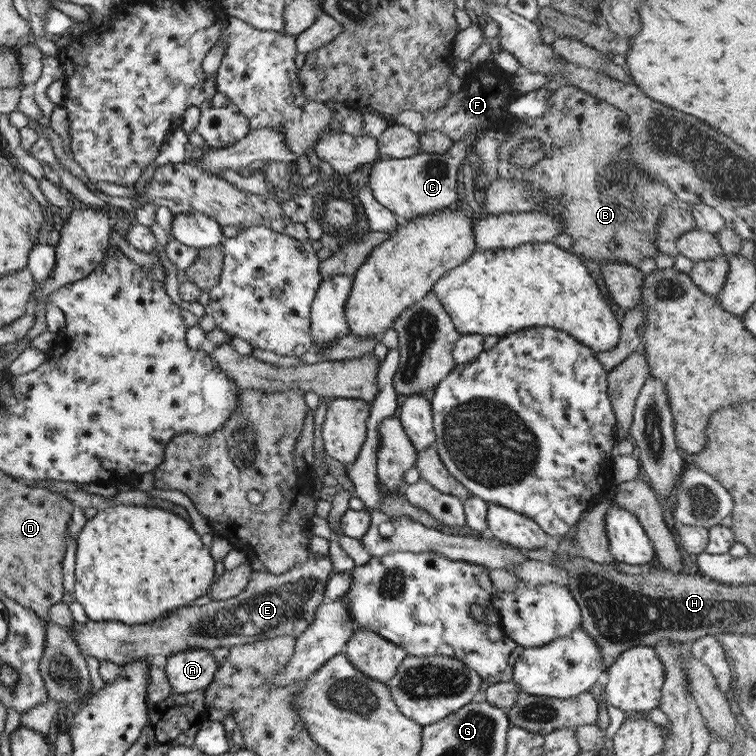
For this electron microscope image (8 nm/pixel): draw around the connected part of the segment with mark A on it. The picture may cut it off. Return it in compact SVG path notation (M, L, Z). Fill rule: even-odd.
M189 648L170 654L160 664L170 692L177 695L196 691L204 693L218 668L211 651L201 648Z

